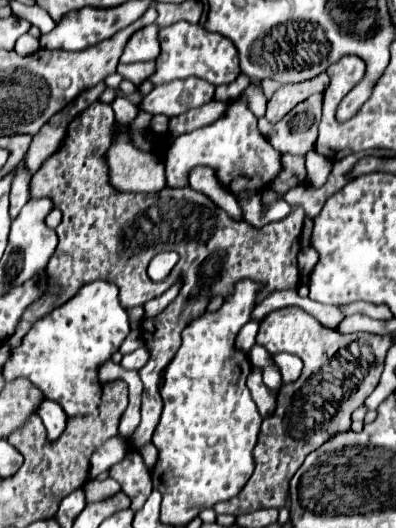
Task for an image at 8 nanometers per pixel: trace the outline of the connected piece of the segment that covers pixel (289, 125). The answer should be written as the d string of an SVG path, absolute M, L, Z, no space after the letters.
M310 96L292 108L280 122L270 124L266 118L258 120L260 132L270 140L276 150L304 156L314 148L318 136L322 100L320 96Z

